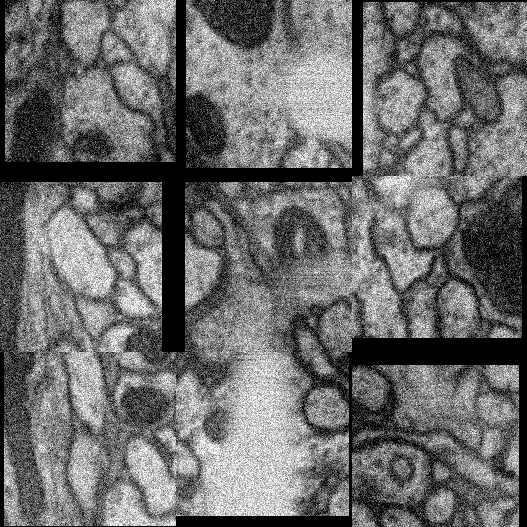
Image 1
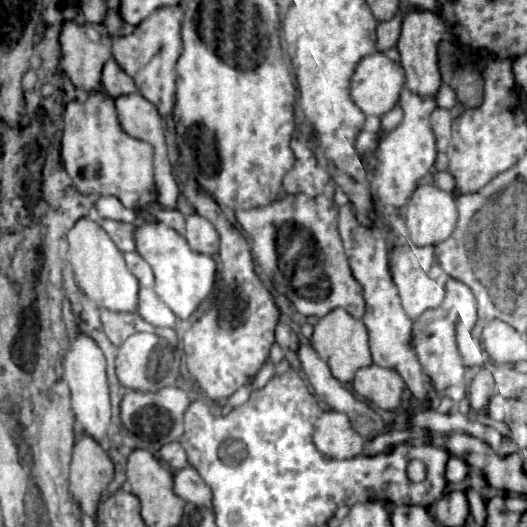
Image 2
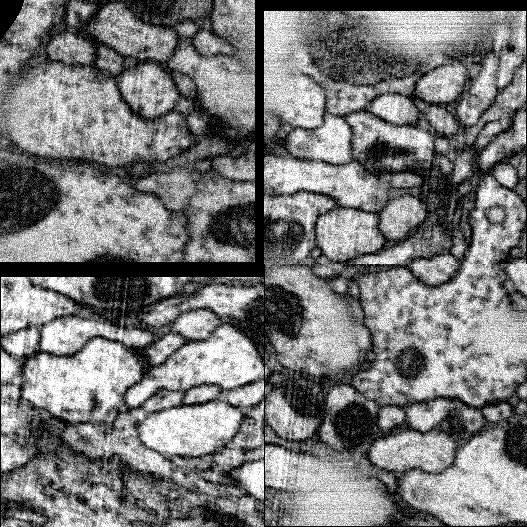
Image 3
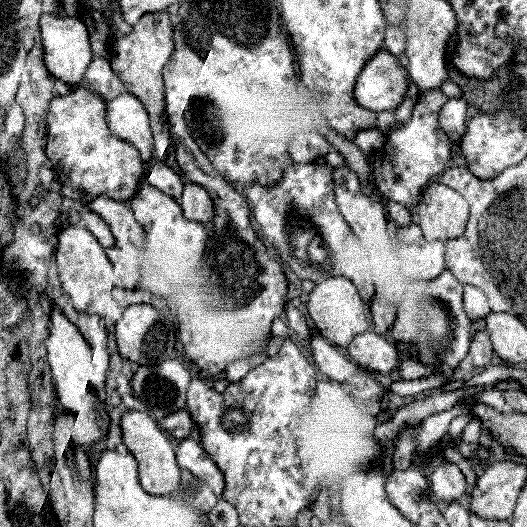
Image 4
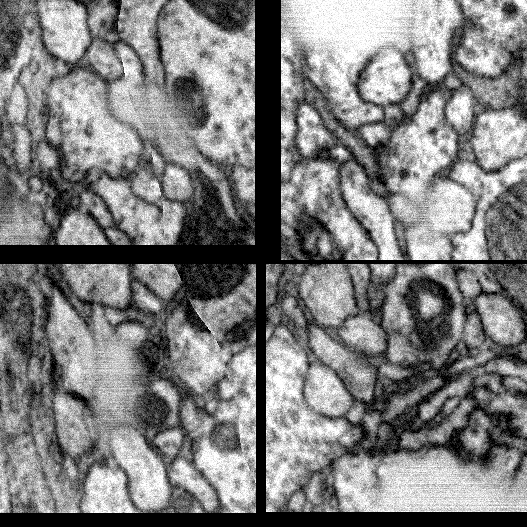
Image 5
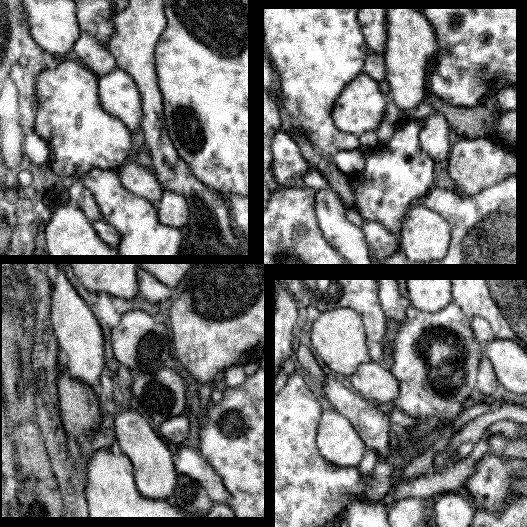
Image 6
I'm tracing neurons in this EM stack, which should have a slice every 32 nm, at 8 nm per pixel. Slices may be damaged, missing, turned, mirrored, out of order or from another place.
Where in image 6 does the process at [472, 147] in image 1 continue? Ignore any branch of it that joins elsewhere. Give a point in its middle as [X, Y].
[474, 164]

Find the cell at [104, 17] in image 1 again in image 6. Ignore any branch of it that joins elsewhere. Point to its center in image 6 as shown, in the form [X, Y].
[52, 25]

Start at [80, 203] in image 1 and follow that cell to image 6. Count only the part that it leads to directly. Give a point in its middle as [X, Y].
[148, 250]

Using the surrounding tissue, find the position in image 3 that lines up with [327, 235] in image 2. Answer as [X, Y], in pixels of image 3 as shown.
[236, 192]

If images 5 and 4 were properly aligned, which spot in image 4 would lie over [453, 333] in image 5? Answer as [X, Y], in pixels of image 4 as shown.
[461, 350]

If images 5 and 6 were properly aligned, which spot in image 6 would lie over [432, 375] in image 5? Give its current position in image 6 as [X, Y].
[445, 423]

